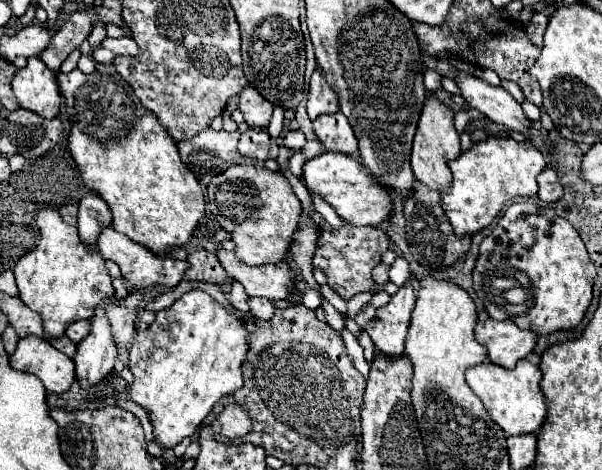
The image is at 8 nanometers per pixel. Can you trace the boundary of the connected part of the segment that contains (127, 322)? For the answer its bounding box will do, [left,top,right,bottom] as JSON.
[105,305,141,349]

